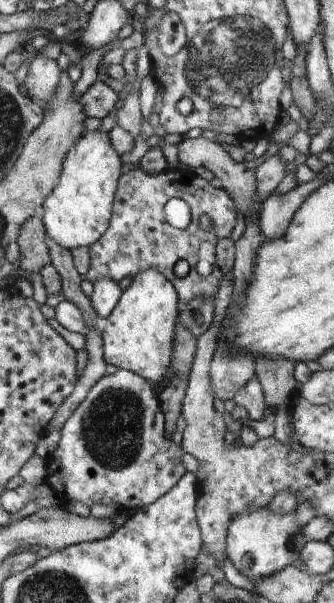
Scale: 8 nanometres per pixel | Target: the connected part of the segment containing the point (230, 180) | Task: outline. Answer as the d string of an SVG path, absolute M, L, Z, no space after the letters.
M202 136L193 139L182 139L182 141L178 143L177 147L178 160L186 169L194 170L198 167L207 168L211 171L212 176L217 176L221 179L222 188L232 196L235 200L237 209L241 210L246 220L253 214L257 214L257 210L260 211L261 203L256 197L255 170L258 165L267 161L271 156L278 154L282 144L277 142L271 143L267 148L267 151L252 162L233 161L227 150L225 150L220 143Z

